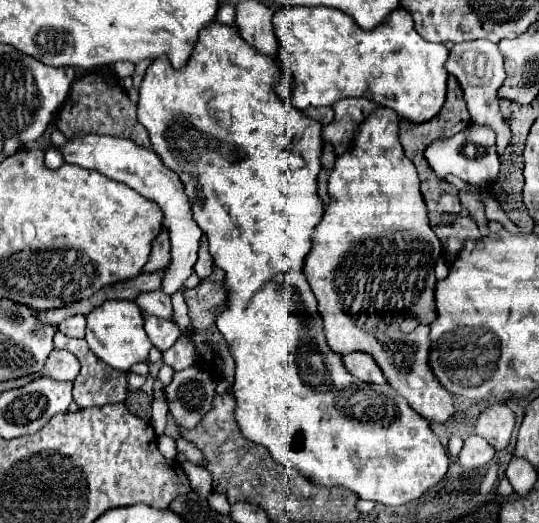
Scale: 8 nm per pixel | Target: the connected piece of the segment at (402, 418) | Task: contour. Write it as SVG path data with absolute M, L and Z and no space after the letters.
M218 21L208 23L204 31L198 35L198 43L182 69L174 69L168 63L168 57L154 59L148 67L144 81L140 85L140 101L138 101L138 121L148 129L152 149L160 155L166 167L170 167L174 173L180 175L186 195L190 197L194 219L208 237L210 243L210 255L214 263L224 269L226 273L226 287L228 287L228 309L218 315L216 327L224 335L226 343L230 345L230 353L236 361L236 377L234 377L234 419L242 431L242 435L270 451L270 455L280 461L286 467L298 469L306 479L310 479L316 485L322 487L344 487L352 493L356 493L360 499L372 499L384 505L404 505L410 501L420 499L428 489L432 489L436 483L440 483L448 471L448 453L438 441L438 437L432 433L428 421L420 417L402 395L398 395L390 385L358 385L356 377L346 371L346 367L340 361L340 355L334 353L322 333L322 317L316 309L314 293L302 273L304 259L310 251L310 235L316 227L316 223L322 217L322 201L316 193L316 177L320 173L320 153L322 153L322 125L316 119L308 119L300 109L296 109L286 97L276 93L274 85L280 79L280 67L272 57L266 57L258 53L252 45L248 45L236 29L222 25Z

